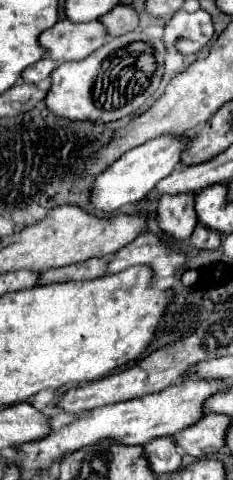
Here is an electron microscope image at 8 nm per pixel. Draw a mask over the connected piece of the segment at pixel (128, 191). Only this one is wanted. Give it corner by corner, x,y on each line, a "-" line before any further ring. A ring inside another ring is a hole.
162,135
162,137
156,137
144,145
130,149
128,153
124,153
106,171
102,171
100,175
94,177
94,183
90,189
92,207
96,207
102,213
114,213
122,205
136,203
142,197
146,197
160,179
164,179
168,173
172,173
176,169
176,165
180,163
180,153
188,145
188,141
190,139
184,139
184,137

